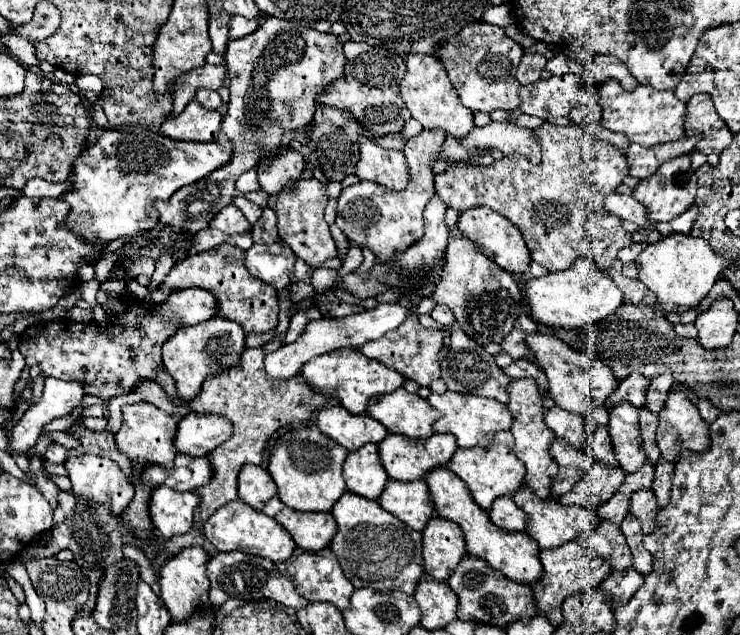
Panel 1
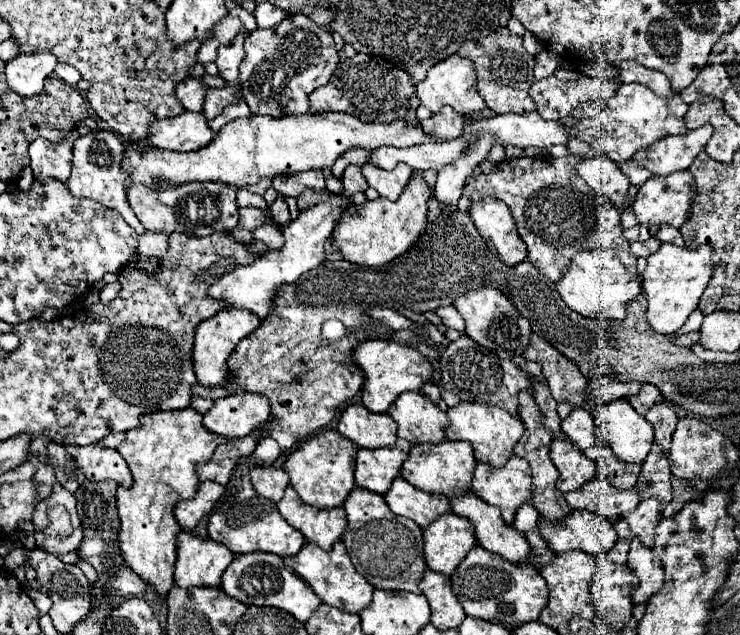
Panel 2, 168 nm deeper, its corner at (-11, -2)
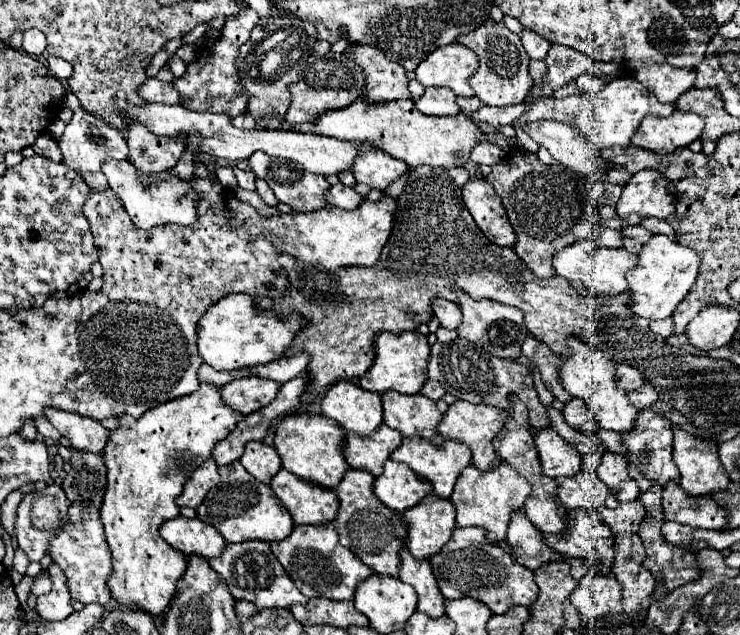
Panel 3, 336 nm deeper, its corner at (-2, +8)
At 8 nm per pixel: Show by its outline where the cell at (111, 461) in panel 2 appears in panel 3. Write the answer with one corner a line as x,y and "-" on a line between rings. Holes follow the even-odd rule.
56,408
46,410
44,416
64,438
70,440
70,444
76,450
94,452
94,454
100,454
104,450
108,440
108,430
102,428
100,422

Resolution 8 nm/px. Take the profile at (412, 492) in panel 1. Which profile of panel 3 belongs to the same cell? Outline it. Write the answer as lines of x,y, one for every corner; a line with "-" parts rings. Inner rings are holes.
388,460
384,472
374,482
374,494
380,502
396,512
404,512
416,506
426,494
432,492
432,484
414,474
406,464

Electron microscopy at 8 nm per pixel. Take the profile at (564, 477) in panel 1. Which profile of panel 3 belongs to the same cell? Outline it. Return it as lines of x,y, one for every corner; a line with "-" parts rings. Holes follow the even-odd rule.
542,428
534,436
542,472
550,478
562,478
562,476
574,476
582,468
580,452
574,450
570,444
566,444
554,430

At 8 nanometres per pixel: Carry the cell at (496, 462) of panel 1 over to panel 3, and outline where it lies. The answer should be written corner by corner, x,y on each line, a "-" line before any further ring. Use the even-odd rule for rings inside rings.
502,462
494,470
478,470
476,466
466,466
454,486
454,494
450,496
450,502
456,506
456,524
460,528
466,526
478,526
484,528
488,538
498,542
506,540
506,530
510,524
510,514
516,508
522,508
524,500
530,494
530,486
526,478
522,478
516,468
508,466
508,462

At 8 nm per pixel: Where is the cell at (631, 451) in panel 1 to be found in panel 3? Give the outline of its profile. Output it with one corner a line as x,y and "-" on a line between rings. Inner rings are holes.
568,338
568,346
570,346
572,354
564,360
564,364
560,368
560,378
564,382
564,388
572,396
582,398
590,406
590,410
594,412
594,416
600,422
600,428
614,430
620,436
630,434
636,426
638,410
636,410
636,406
630,406
626,392
616,388
616,384
614,384
614,370
616,370
614,360
610,360
610,356
606,356
604,352
594,350
588,344
582,344
582,340
576,340
576,338

